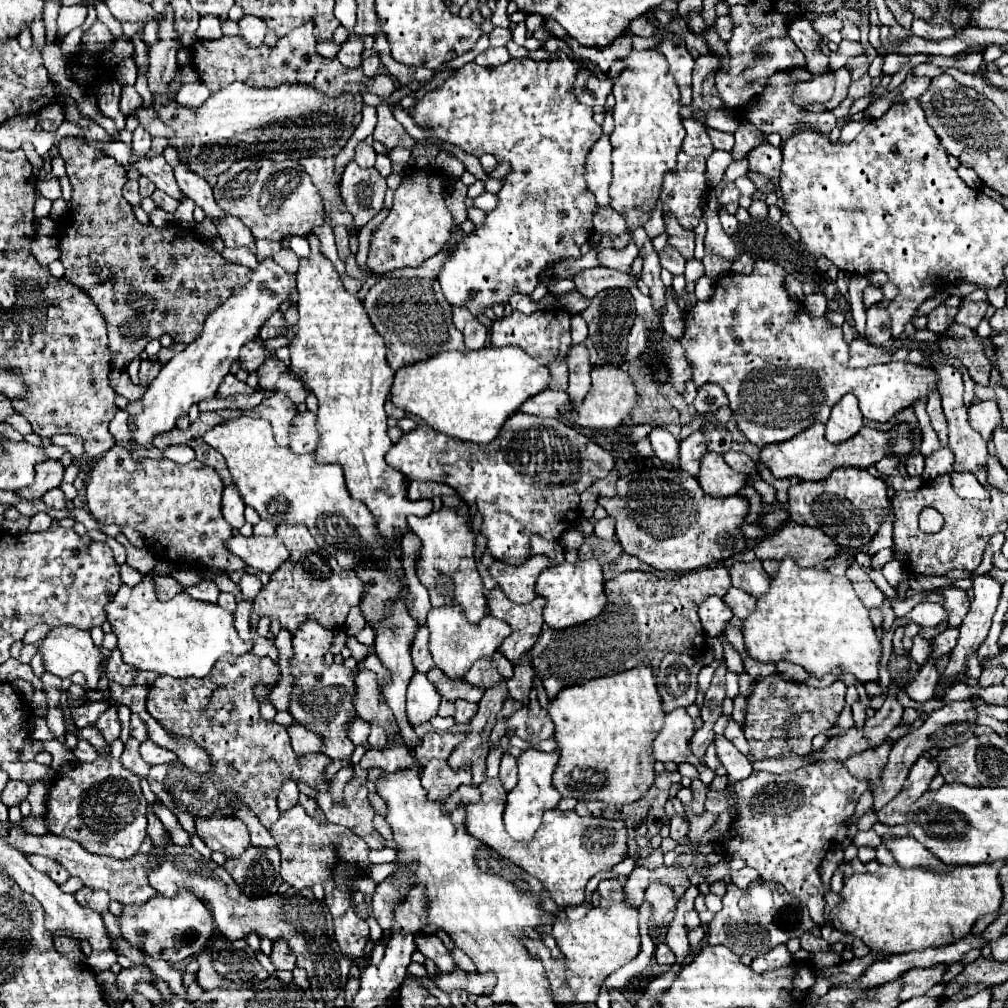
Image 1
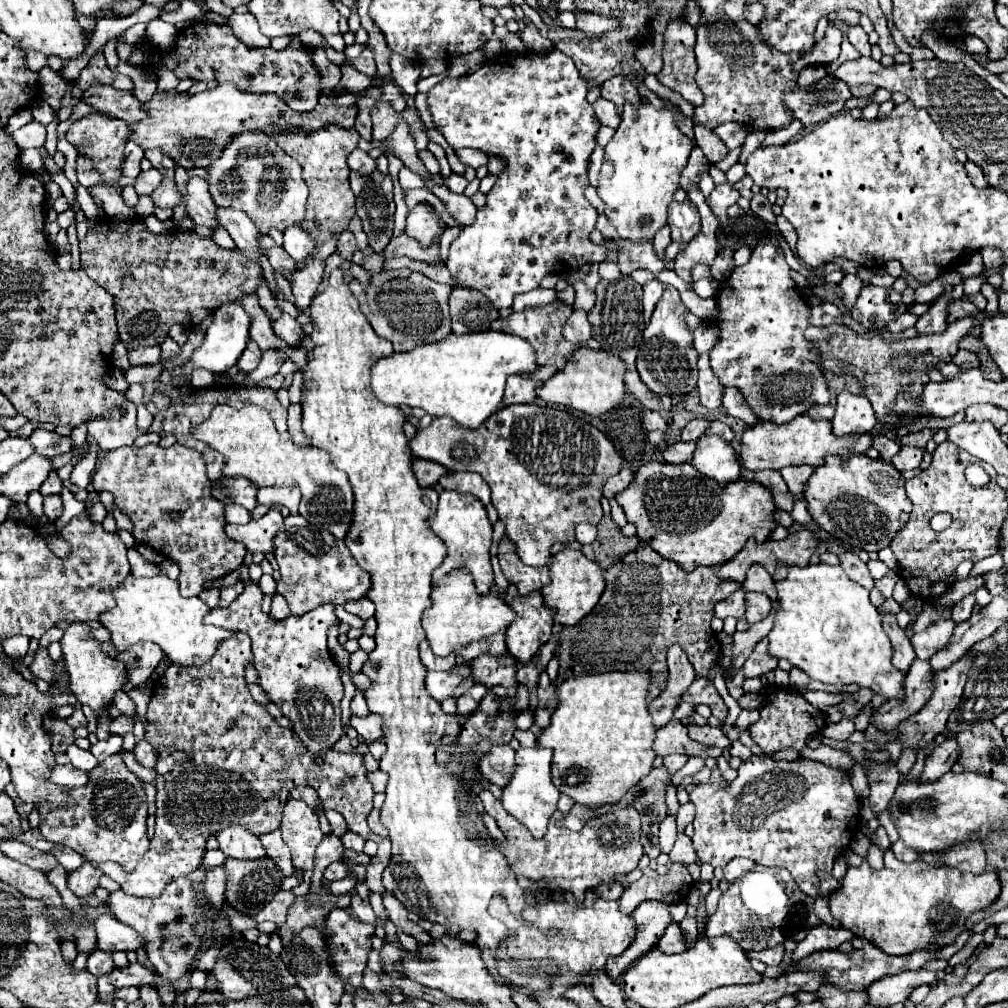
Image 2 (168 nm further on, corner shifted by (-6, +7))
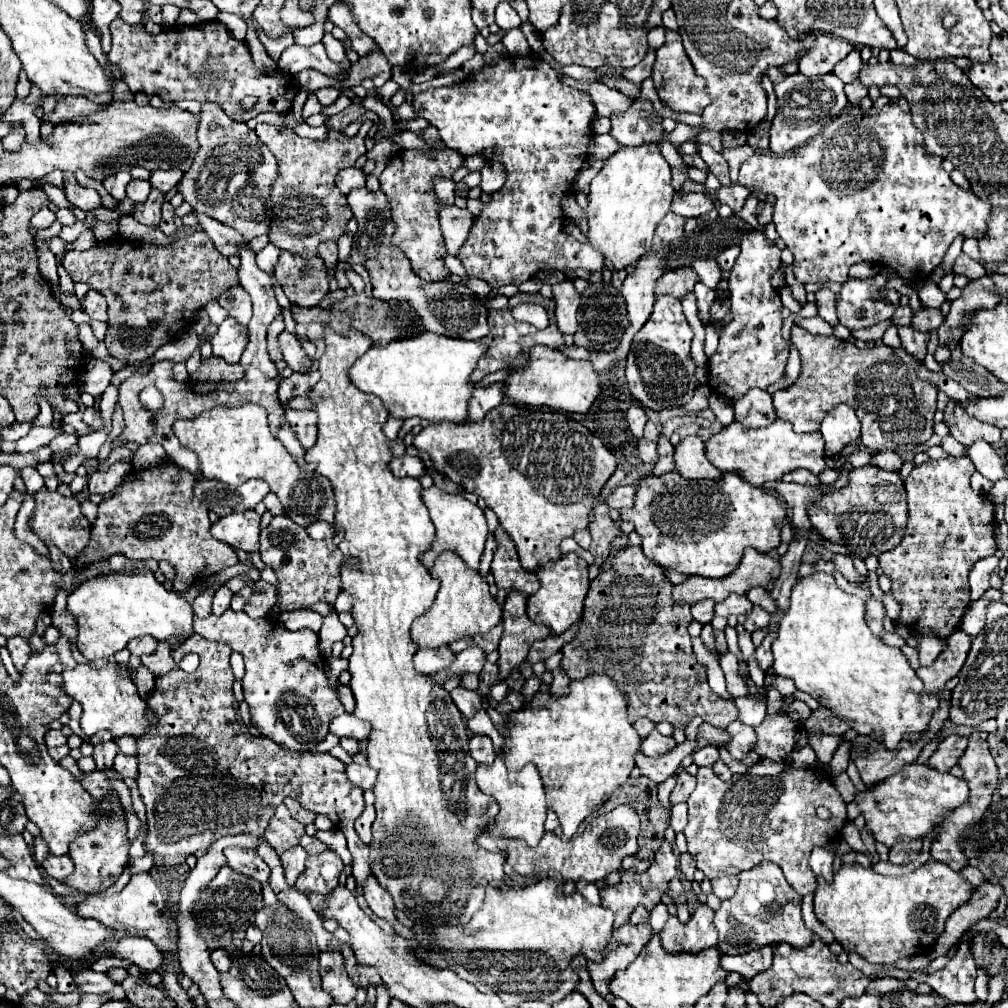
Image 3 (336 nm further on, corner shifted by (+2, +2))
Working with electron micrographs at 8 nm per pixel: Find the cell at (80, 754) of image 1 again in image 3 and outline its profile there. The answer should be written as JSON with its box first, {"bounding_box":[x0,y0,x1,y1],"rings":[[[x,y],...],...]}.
{"bounding_box":[92,742,118,772],"rings":[[[102,742],[94,746],[92,758],[96,762],[96,768],[106,772],[108,768],[112,768],[112,760],[118,754],[118,746],[116,742]]]}

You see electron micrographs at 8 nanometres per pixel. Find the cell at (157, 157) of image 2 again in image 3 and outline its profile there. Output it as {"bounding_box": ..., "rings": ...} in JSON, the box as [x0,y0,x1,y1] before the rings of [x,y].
{"bounding_box":[150,170,182,194],"rings":[[[156,170],[150,174],[150,184],[166,194],[180,182],[180,178],[182,178],[180,170]]]}

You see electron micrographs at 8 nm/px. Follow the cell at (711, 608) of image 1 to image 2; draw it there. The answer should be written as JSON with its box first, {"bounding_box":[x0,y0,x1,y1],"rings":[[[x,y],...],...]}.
{"bounding_box":[716,589,746,619],"rings":[[[738,589],[734,591],[732,595],[728,595],[726,599],[722,599],[720,603],[716,603],[716,617],[720,619],[726,619],[726,617],[744,617],[744,611],[746,611],[746,591],[744,589]]]}

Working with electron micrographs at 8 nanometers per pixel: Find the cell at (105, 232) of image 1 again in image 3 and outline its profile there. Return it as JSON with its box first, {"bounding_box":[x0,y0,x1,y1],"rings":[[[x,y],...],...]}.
{"bounding_box":[62,232,238,364],"rings":[[[194,232],[188,238],[182,238],[174,244],[156,246],[156,244],[136,244],[126,238],[120,238],[120,244],[96,244],[84,252],[70,250],[62,256],[62,266],[74,282],[84,282],[88,288],[104,294],[108,302],[108,332],[104,344],[108,352],[126,364],[146,360],[160,346],[178,338],[193,325],[196,312],[202,310],[210,300],[218,300],[222,292],[238,284],[236,268],[230,266],[228,258],[222,256],[214,244],[204,236],[204,232]]]}

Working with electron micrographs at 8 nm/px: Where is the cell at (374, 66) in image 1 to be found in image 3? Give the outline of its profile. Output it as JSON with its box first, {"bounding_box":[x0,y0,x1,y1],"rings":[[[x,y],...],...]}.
{"bounding_box":[278,42,344,78],"rings":[[[322,42],[314,44],[314,46],[298,46],[298,44],[292,44],[290,48],[286,48],[278,60],[278,66],[286,72],[292,72],[292,74],[298,74],[302,72],[304,68],[314,68],[330,78],[338,78],[344,70],[340,64],[332,62],[328,56],[326,56],[326,50],[322,46]]]}

